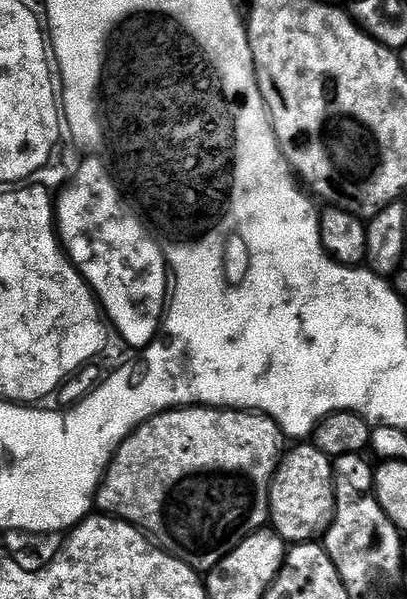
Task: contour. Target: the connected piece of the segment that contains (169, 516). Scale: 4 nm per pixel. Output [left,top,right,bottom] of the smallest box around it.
[95,407,283,571]

